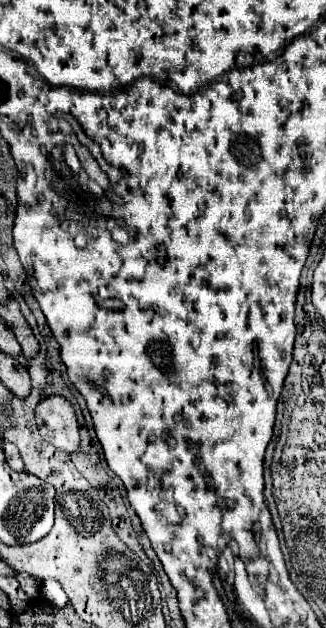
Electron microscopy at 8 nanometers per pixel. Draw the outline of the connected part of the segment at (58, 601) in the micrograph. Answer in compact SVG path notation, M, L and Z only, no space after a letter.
M44 580L41 585L43 598L53 607L61 609L64 604L68 604L68 596L64 594L62 586L55 580Z

